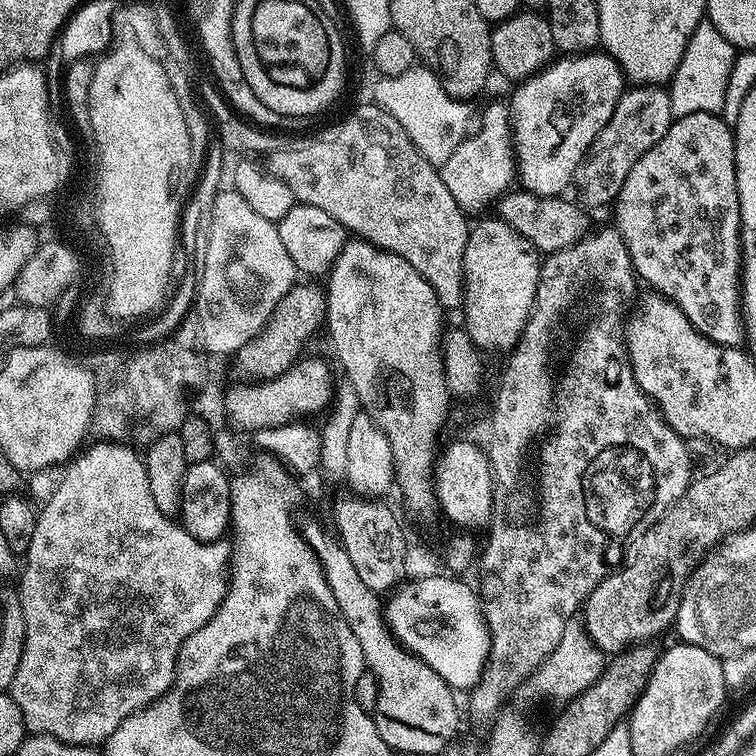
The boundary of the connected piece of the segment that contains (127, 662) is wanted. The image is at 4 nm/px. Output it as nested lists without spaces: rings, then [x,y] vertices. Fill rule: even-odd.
[[[115,442],[95,443],[89,443],[63,469],[64,477],[57,482],[52,497],[44,505],[41,503],[36,513],[34,538],[30,538],[30,546],[23,557],[22,571],[19,573],[18,591],[24,615],[24,645],[10,689],[14,702],[18,702],[18,710],[22,710],[24,726],[29,733],[52,736],[64,744],[75,746],[103,745],[110,734],[114,734],[114,730],[118,730],[118,726],[126,722],[126,718],[144,711],[166,695],[176,681],[176,668],[180,663],[180,651],[184,643],[198,630],[202,630],[202,626],[206,626],[210,618],[214,618],[221,602],[228,597],[230,565],[234,560],[234,548],[227,539],[202,542],[191,536],[183,524],[158,510],[150,494],[150,478],[146,478],[146,466],[135,447]]]

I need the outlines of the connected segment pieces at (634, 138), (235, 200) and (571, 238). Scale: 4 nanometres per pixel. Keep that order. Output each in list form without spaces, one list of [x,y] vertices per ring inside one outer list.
[[[636,84],[625,90],[618,98],[618,106],[614,106],[614,114],[610,114],[610,122],[602,126],[598,138],[594,138],[576,171],[574,184],[582,189],[583,200],[594,208],[604,204],[611,205],[634,164],[646,154],[646,150],[650,150],[662,139],[673,121],[667,87]]]
[[[220,190],[218,192],[217,197],[214,198],[214,206],[211,215],[208,216],[206,220],[208,245],[205,246],[204,244],[202,248],[202,251],[204,250],[204,273],[200,272],[198,276],[198,287],[194,305],[194,314],[200,323],[200,337],[204,340],[205,349],[207,349],[213,357],[216,355],[225,356],[225,358],[231,357],[238,349],[242,346],[246,346],[248,342],[259,336],[260,332],[271,322],[271,318],[278,304],[286,298],[288,291],[290,291],[291,288],[295,288],[298,283],[298,273],[294,262],[290,262],[290,254],[286,254],[286,246],[282,246],[282,234],[278,234],[278,230],[276,229],[277,221],[260,217],[259,214],[244,201],[242,194],[238,194],[235,190],[227,191],[228,192],[226,192],[226,190]]]
[[[514,188],[497,201],[497,217],[506,222],[511,229],[517,230],[536,250],[551,254],[568,249],[577,244],[590,230],[587,216],[572,202],[562,196],[540,196],[525,188]]]

